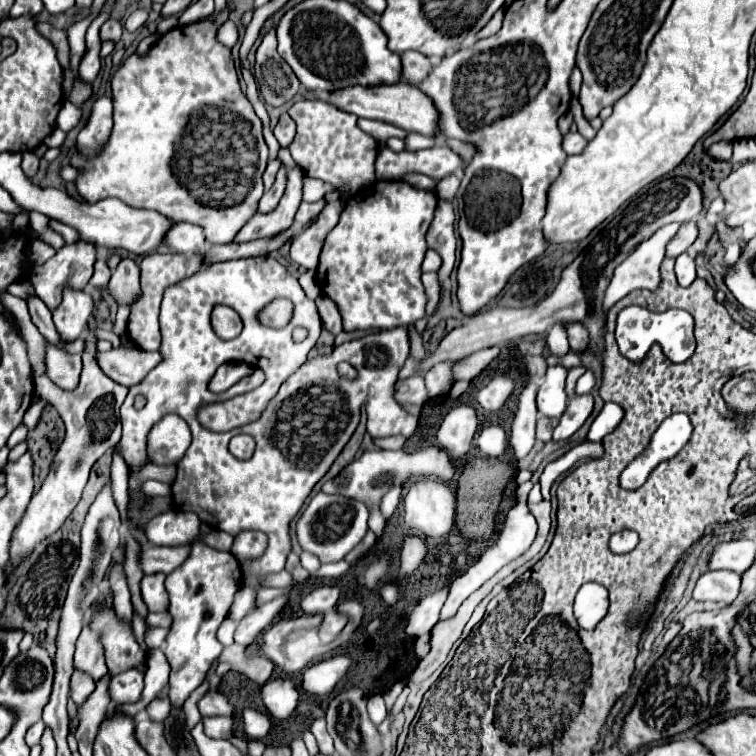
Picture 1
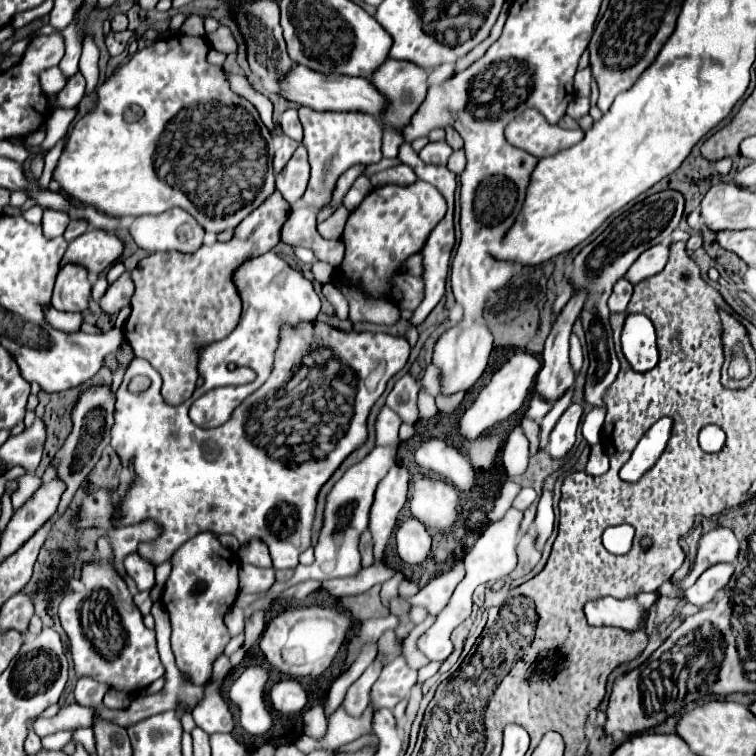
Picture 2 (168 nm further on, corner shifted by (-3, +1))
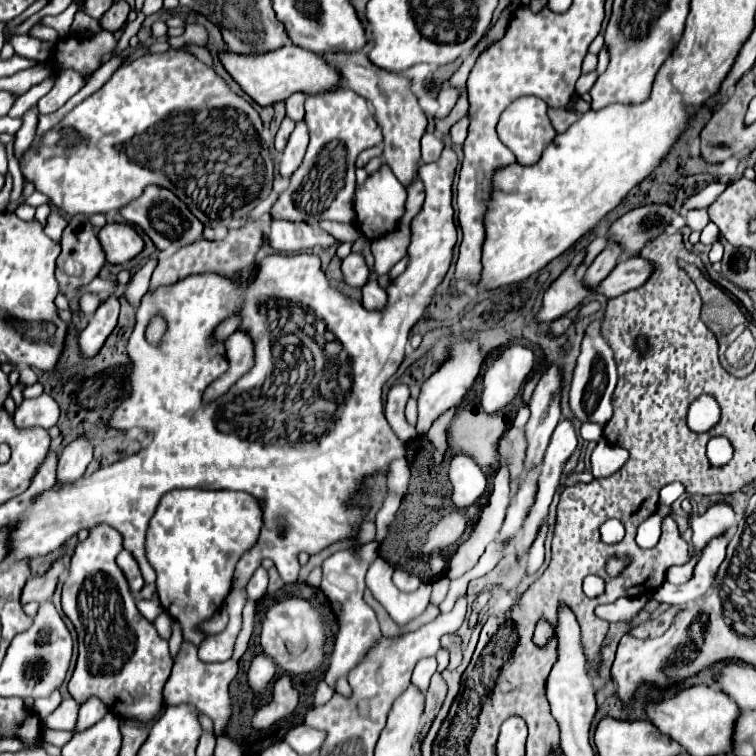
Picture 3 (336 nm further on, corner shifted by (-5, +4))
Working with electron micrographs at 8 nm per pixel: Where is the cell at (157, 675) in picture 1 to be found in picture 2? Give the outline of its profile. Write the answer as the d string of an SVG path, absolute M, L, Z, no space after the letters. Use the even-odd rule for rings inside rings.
M58 731L58 733L46 735L46 737L42 737L42 745L44 745L46 749L62 749L70 735L72 735L72 731Z

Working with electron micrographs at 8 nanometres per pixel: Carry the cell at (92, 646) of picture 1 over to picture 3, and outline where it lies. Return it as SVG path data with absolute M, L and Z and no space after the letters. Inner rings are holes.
M88 698L88 700L80 706L76 730L86 730L86 728L94 726L104 714L106 714L106 704L104 704L100 698Z

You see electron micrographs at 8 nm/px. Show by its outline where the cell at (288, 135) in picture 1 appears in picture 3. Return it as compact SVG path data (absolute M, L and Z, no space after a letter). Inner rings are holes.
M292 94L288 100L286 100L286 116L294 122L300 122L304 120L304 94Z

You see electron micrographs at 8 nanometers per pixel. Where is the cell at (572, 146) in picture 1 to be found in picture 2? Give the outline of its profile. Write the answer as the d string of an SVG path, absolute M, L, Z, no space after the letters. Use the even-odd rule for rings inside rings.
M526 109L506 125L504 135L510 145L538 159L538 157L558 153L560 149L572 147L584 137L584 131L560 129L558 125L546 123L544 115L538 109Z

